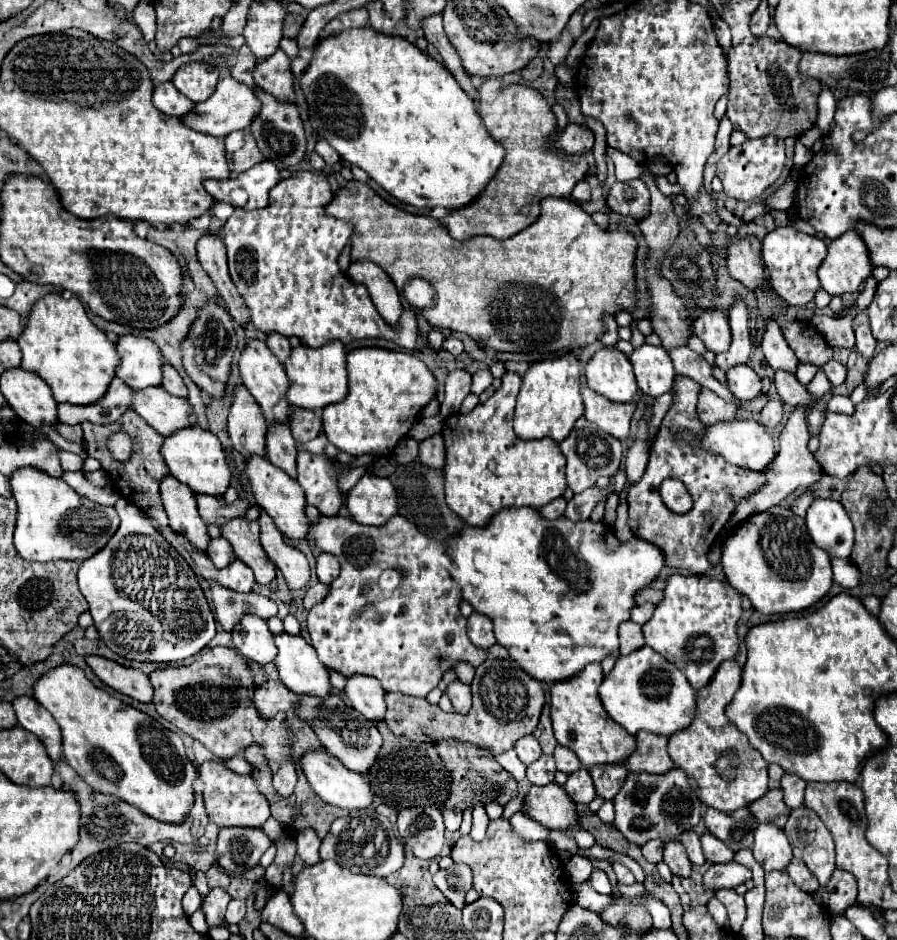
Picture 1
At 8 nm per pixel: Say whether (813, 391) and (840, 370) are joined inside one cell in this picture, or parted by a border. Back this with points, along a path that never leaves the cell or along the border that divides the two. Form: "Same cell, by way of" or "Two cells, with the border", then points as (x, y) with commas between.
Two cells, with the border (821, 368), (824, 370), (824, 373), (827, 375), (827, 378), (829, 379), (829, 382), (833, 385), (833, 387)

